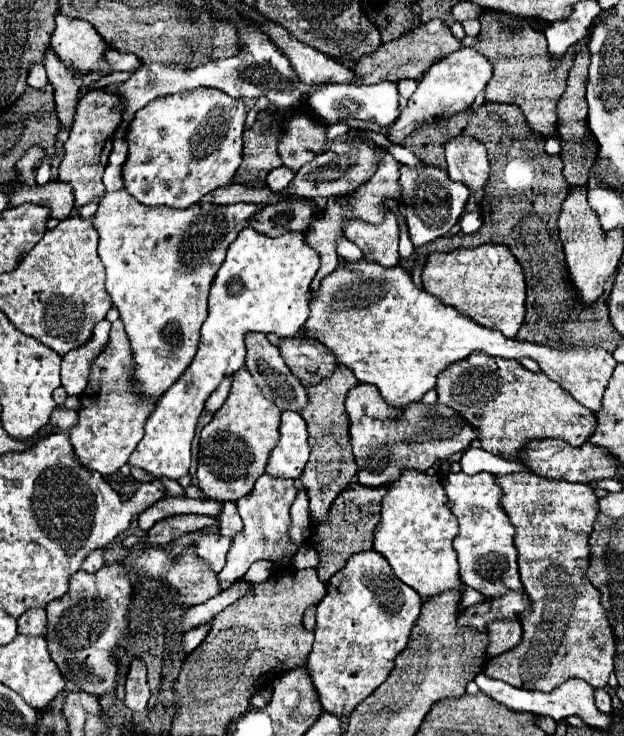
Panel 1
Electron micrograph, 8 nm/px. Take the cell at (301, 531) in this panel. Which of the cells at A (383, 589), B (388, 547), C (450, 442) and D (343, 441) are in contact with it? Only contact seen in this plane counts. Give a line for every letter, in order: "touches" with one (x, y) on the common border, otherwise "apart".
A: apart
B: apart
C: apart
D: touches (308, 503)

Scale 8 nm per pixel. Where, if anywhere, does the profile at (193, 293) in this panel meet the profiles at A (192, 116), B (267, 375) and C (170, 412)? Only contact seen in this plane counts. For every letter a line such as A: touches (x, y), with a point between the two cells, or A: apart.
A: touches (158, 206)
B: apart
C: touches (206, 315)

